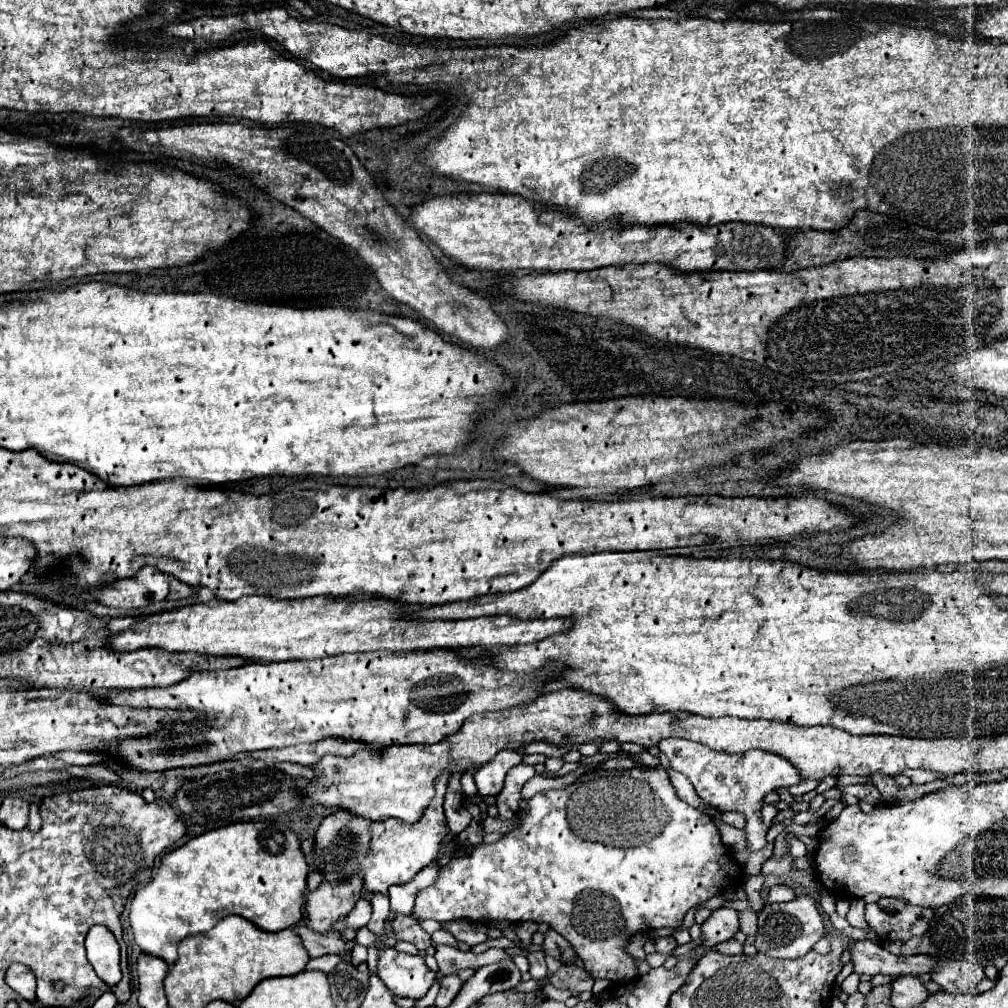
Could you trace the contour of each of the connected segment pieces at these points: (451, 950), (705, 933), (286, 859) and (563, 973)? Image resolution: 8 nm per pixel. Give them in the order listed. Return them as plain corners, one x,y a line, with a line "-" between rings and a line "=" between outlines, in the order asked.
436,945
436,961
438,961
438,967
440,967
440,973
442,975
450,975
450,973
456,973
460,969
478,969
482,965
488,965
488,963
496,963
496,961
502,961
510,955
506,955
502,949
488,949
486,953
462,953
458,951
456,947
450,947
450,945
=
716,909
712,915
702,923
702,945
716,947
726,939
732,939
738,931
738,911
734,909
=
242,821
212,829
190,839
186,845
164,855
158,873
136,891
130,903
130,927
136,943
148,955
164,959
168,965
178,959
178,943
184,937
206,933
226,915
240,915
264,931
280,931
304,921
308,863
296,833
278,821
=
562,965
556,973
548,973
548,983
556,989
570,989
572,993
592,991
592,975
578,965

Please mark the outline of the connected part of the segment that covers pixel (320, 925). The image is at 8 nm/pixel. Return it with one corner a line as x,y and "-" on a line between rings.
352,875
352,879
340,879
340,883
322,883
312,893
306,893
306,917
308,927
324,933
332,929
332,923
348,915
356,901
362,897
364,875

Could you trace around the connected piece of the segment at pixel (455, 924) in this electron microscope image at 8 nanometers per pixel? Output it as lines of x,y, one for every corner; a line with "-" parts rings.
454,919
448,923
442,923
442,929
446,929
458,941
464,941
468,945
478,945
478,943
484,943
488,939
484,923
472,923
466,919

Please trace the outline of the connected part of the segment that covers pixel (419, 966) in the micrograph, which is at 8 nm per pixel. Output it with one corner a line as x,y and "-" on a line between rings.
394,949
380,951
376,975
392,995
408,999
422,999
436,981
436,973
426,967
422,957
396,953

